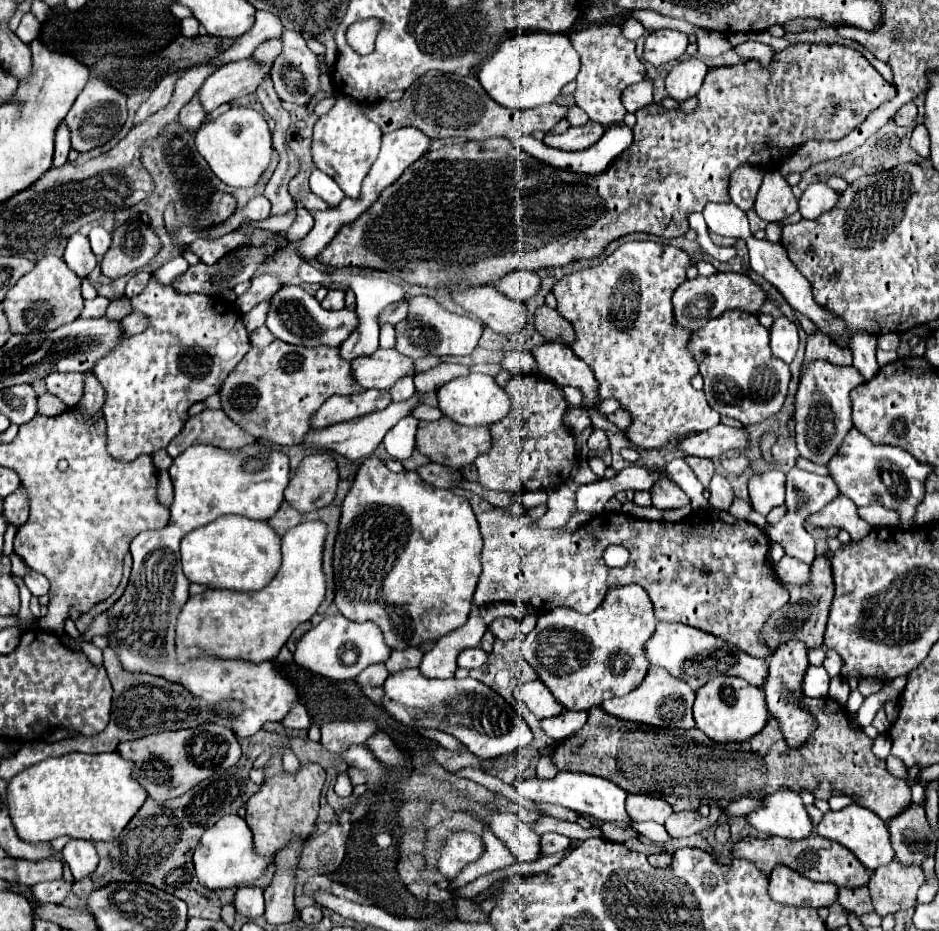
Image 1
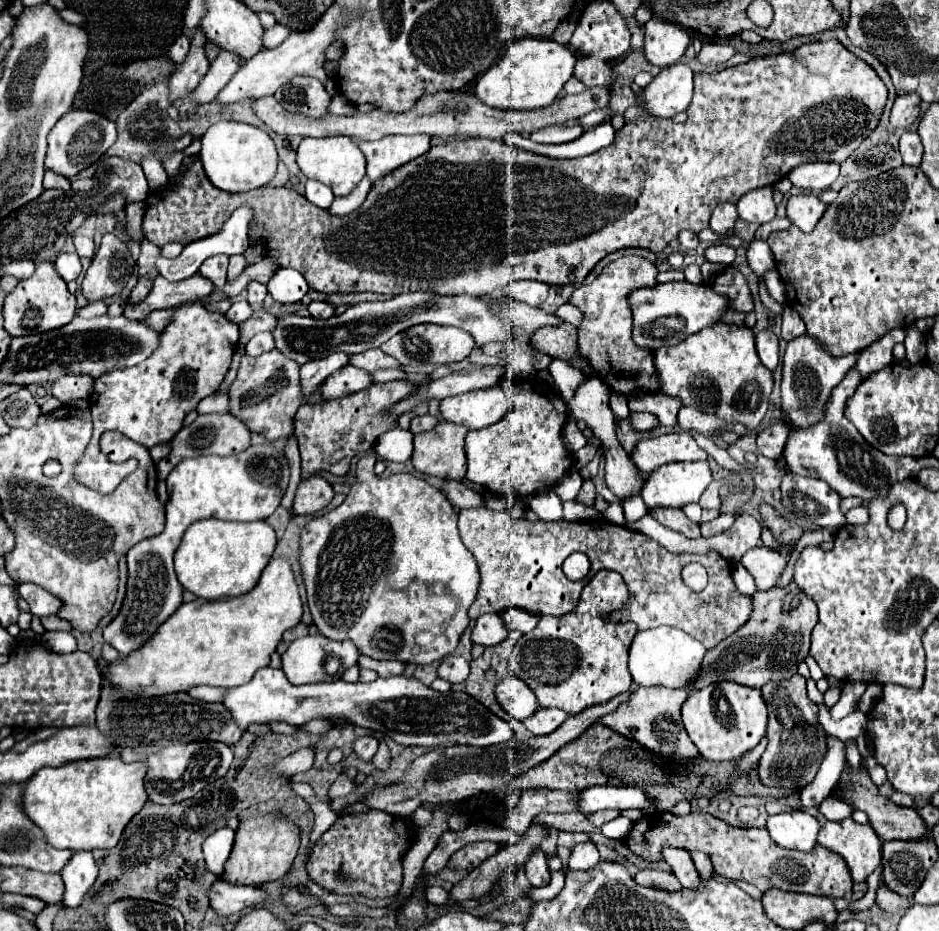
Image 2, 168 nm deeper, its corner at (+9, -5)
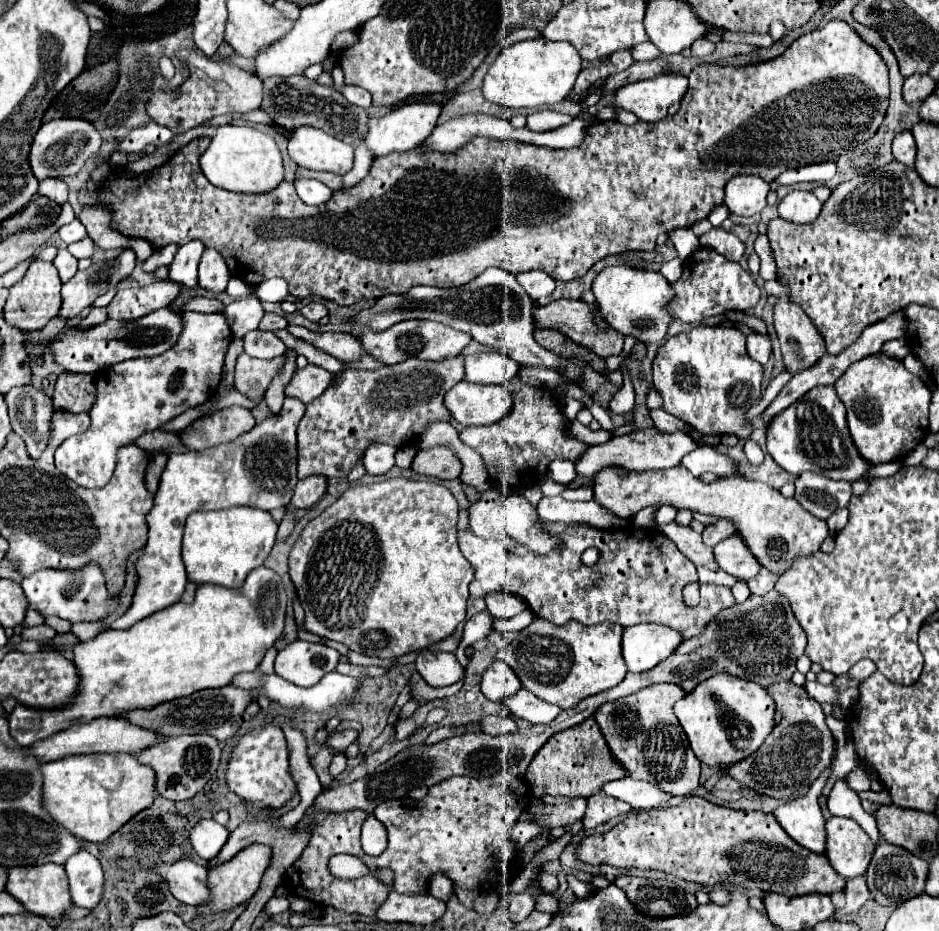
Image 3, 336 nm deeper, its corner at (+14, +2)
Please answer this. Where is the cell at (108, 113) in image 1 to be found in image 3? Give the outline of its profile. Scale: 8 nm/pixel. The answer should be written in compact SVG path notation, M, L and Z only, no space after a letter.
M56 118L56 120L44 122L40 126L40 130L36 132L32 146L30 146L30 168L38 180L72 176L84 166L84 162L88 158L98 154L100 144L102 144L102 140L100 140L96 128L86 120Z

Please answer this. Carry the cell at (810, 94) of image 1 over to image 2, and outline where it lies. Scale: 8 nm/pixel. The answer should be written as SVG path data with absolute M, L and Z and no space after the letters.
M815 41L805 43L797 47L791 53L779 53L769 57L755 57L747 63L727 67L717 73L695 73L695 93L693 101L687 109L687 121L683 125L673 123L671 119L657 119L649 111L645 111L641 105L633 105L625 111L625 125L617 131L615 143L605 147L603 151L597 151L595 155L579 157L579 159L549 159L543 155L535 155L523 149L517 149L509 143L495 141L495 139L463 139L453 141L447 145L431 147L427 153L423 153L419 159L413 159L411 163L399 167L399 171L393 171L383 179L383 183L375 183L371 187L367 199L363 205L353 211L347 217L333 217L329 211L315 207L309 203L303 195L299 195L291 187L261 187L249 193L225 193L217 187L213 187L203 171L203 165L195 157L193 165L183 175L179 187L167 187L165 191L149 193L145 201L145 217L143 217L143 235L155 243L157 247L165 247L167 243L181 243L187 245L191 241L203 239L215 231L221 229L225 219L241 205L249 203L253 207L253 221L265 227L265 243L269 243L269 255L275 255L279 259L279 265L297 269L309 283L311 289L323 291L323 293L351 293L351 291L375 291L383 295L399 295L399 293L415 293L415 291L429 291L435 295L471 295L471 297L483 297L491 295L493 291L507 287L509 283L517 279L535 279L549 285L581 285L583 279L589 275L589 271L609 253L625 247L643 247L651 249L655 253L663 251L669 241L677 239L679 231L689 229L693 233L699 233L709 227L709 217L713 209L723 203L737 203L745 193L757 187L775 185L779 179L783 179L793 167L805 161L835 161L841 163L847 159L851 151L855 151L861 141L875 129L883 107L887 103L887 87L877 77L877 73L859 57L855 57L849 49L845 49L839 41Z

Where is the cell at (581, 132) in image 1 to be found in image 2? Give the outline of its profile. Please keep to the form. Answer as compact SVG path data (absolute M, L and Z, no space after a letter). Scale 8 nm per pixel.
M551 125L551 127L531 133L531 139L535 143L571 143L571 141L579 139L583 133L585 133L585 129L581 125L573 125L573 127Z

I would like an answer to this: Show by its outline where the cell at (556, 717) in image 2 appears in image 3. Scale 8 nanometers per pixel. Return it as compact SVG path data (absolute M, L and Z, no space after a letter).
M520 688L516 694L508 696L504 702L510 706L510 710L518 718L528 720L530 724L550 724L560 714L558 706L552 706L552 704L540 700L526 688Z

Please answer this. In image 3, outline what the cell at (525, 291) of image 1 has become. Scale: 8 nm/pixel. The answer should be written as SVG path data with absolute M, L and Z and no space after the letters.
M530 270L530 272L518 274L516 278L526 288L526 292L530 292L530 296L534 296L534 300L552 296L552 292L556 288L556 280L550 274L546 274L546 272Z

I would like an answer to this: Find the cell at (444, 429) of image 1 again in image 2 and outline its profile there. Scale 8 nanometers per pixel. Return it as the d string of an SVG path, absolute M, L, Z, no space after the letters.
M441 421L431 431L417 433L413 437L413 467L427 475L461 481L467 471L463 449L467 431L463 425Z

